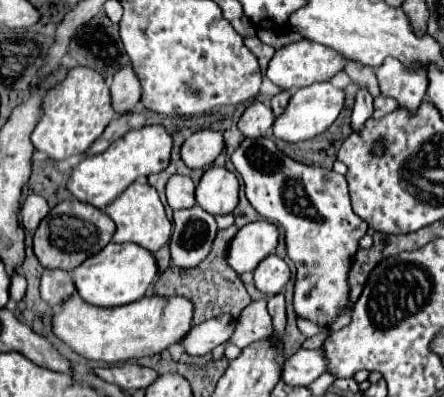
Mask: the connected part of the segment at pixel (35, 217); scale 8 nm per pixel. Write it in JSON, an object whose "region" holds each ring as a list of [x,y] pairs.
{"region":[[[29,194],[25,198],[25,204],[21,208],[21,222],[23,222],[23,228],[29,230],[29,232],[35,232],[35,228],[39,226],[39,222],[45,218],[45,214],[49,212],[49,206],[47,206],[47,200],[37,196],[37,194]]]}

